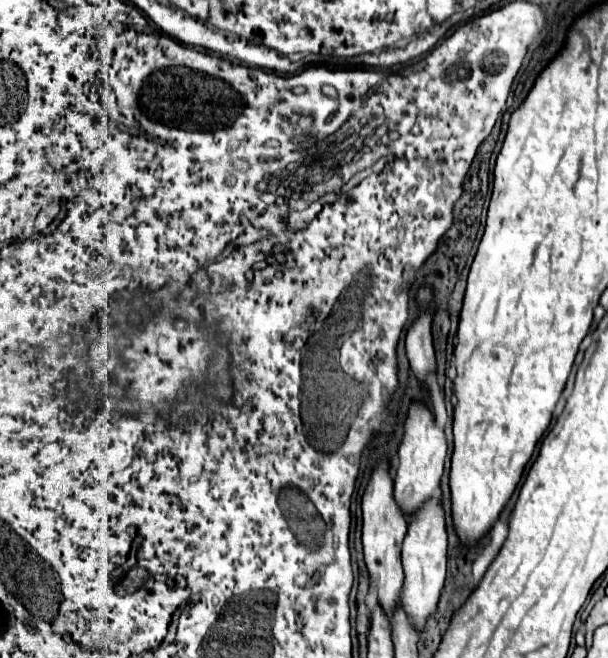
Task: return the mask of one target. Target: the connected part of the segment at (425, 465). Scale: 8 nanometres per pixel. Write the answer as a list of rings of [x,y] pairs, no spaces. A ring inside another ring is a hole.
[[[411,404],[409,418],[405,422],[405,436],[399,448],[399,468],[395,476],[395,500],[407,520],[427,502],[439,488],[443,476],[443,462],[447,454],[445,434],[437,430],[433,414],[423,404]]]

